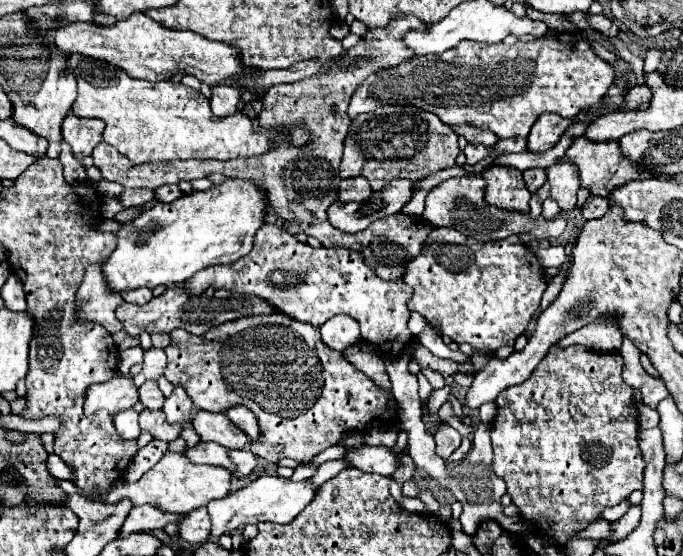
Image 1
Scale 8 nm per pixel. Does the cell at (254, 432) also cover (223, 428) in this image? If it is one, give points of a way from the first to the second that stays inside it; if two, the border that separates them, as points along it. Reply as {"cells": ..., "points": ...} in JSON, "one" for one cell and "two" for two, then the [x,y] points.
{"cells":"two","points":[[225,414],[248,436],[250,441]]}

